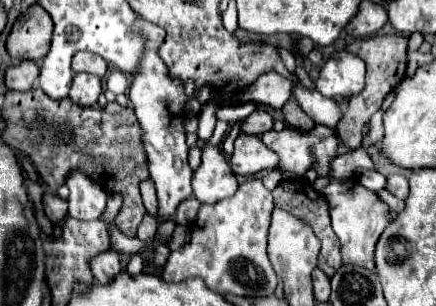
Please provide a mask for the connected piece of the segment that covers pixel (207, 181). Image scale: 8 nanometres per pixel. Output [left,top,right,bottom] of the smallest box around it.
[192,145,238,203]

